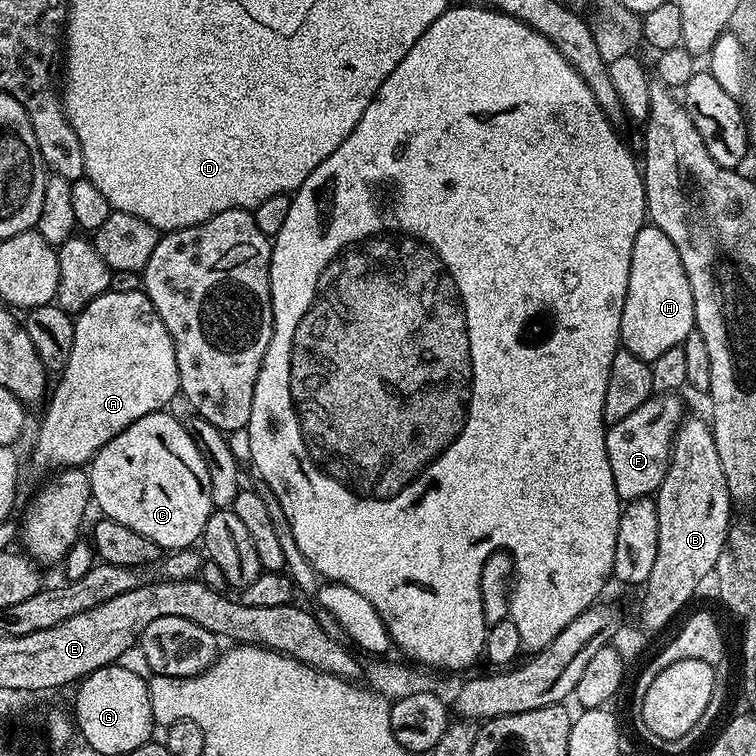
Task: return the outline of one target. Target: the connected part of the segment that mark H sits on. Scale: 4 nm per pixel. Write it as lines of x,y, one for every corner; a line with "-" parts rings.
645,223
642,230
638,230
638,238
634,238
634,254
630,254
630,282
628,283
628,293
626,302
622,306
622,322
620,323
620,342
623,351
634,354
642,360
649,362
658,358
658,354
666,354
666,350
679,348
683,345
684,340
690,335
696,327
696,307
694,306
694,294
690,290
690,278
686,278
686,270
682,266
682,258
678,258
678,250
662,230
658,230
652,223

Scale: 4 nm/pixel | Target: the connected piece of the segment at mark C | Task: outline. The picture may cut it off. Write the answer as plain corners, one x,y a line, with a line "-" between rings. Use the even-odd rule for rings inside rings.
161,410
138,418
122,434
110,438
106,446
96,451
86,471
92,491
92,504
100,507
99,515
122,526
130,526
142,538
150,538
162,550
192,548
203,537
206,522
212,517
214,505
210,494
210,474
206,462
194,446
194,438
186,434
183,423
171,416
171,411

